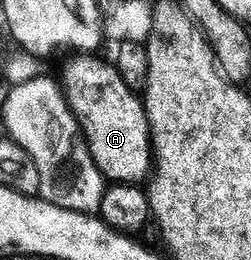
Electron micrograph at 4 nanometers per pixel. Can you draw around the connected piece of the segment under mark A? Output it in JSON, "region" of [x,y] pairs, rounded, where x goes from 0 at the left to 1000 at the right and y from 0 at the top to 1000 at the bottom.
{"region":[[[319,196],[287,212],[255,250],[255,269],[231,281],[243,342],[271,388],[271,412],[303,446],[319,508],[351,558],[359,596],[390,642],[390,658],[446,704],[558,704],[594,677],[610,631],[606,562],[590,519],[590,435],[574,423],[570,385],[546,346],[502,335],[486,288],[470,288],[458,246],[442,231],[410,235],[398,219],[367,219],[363,200]]]}

